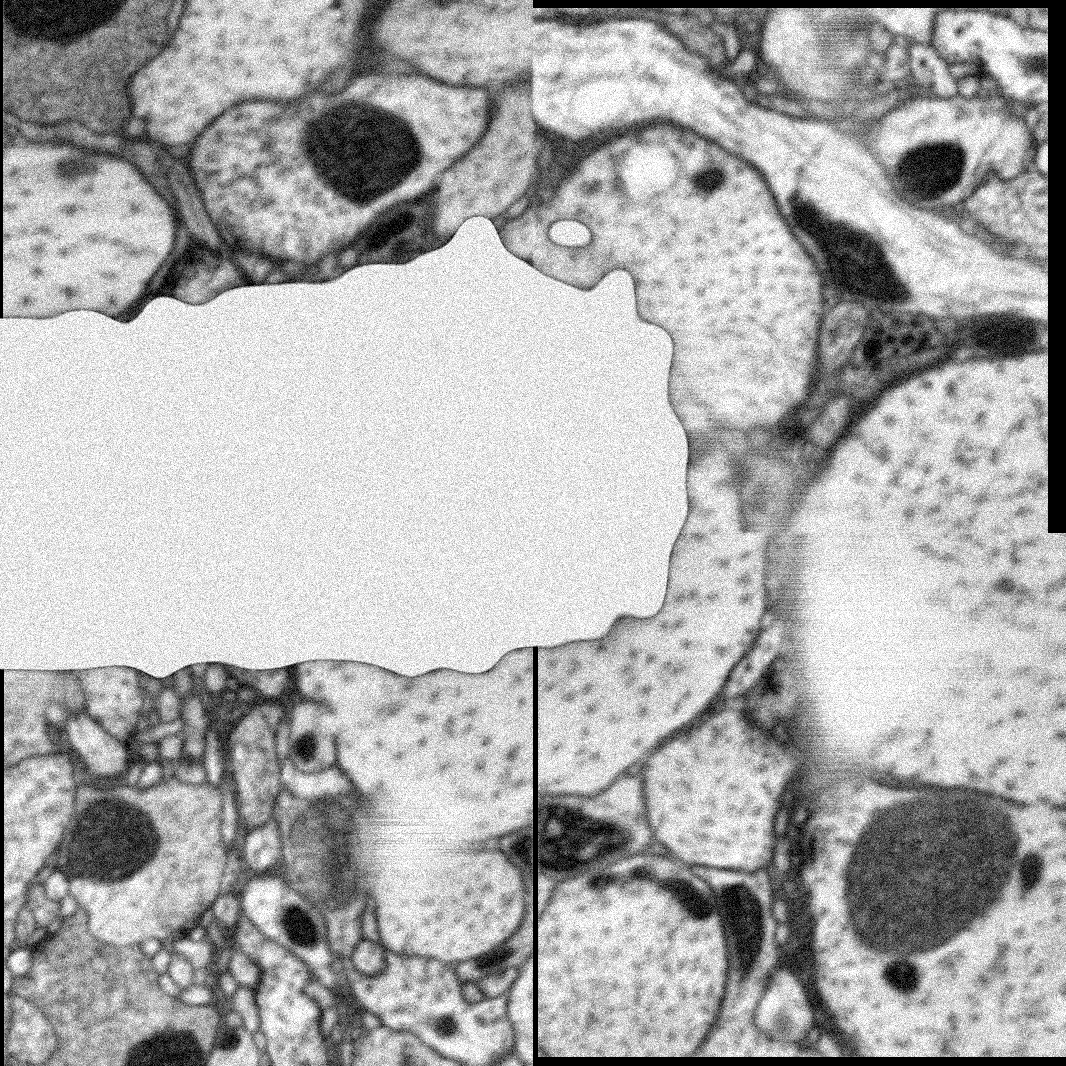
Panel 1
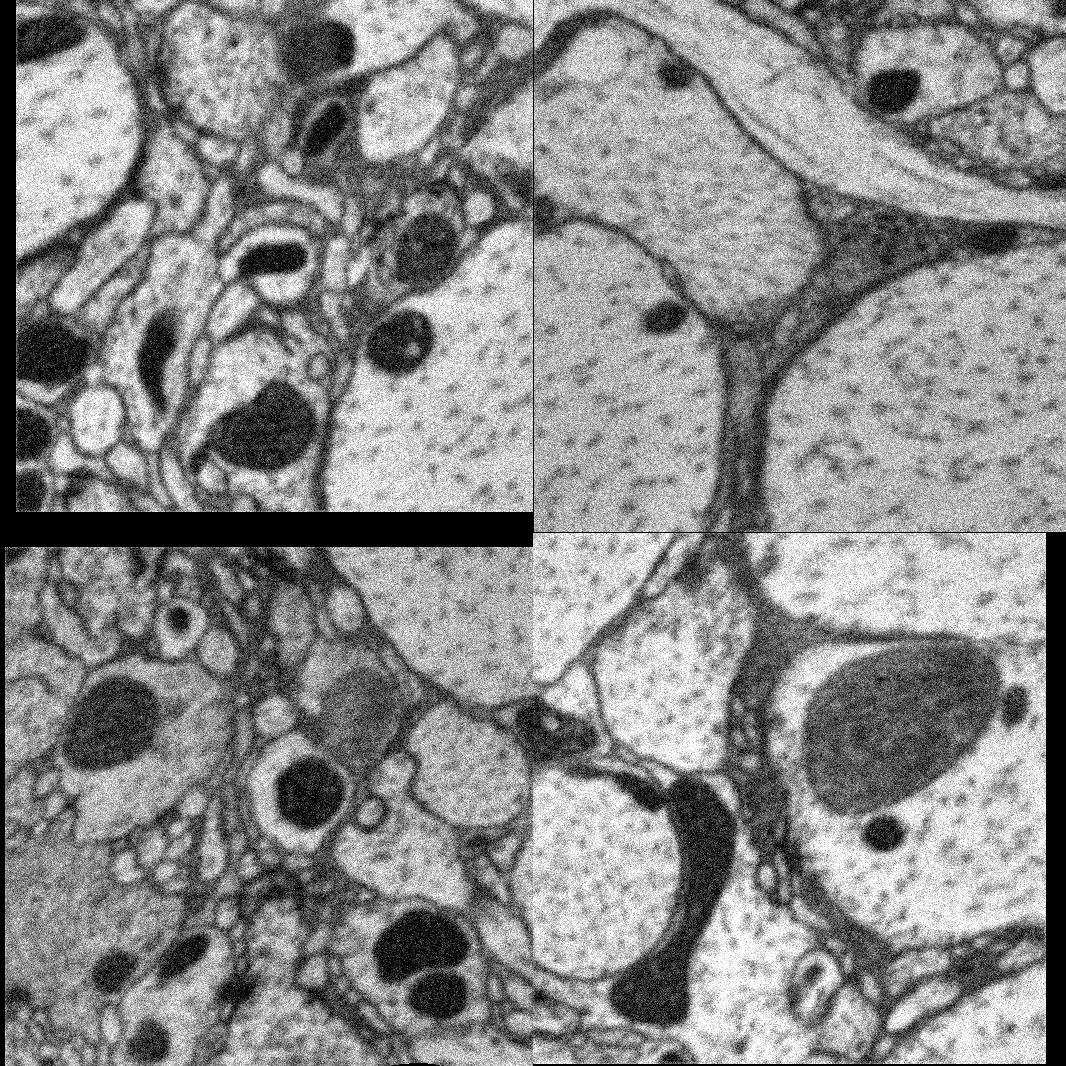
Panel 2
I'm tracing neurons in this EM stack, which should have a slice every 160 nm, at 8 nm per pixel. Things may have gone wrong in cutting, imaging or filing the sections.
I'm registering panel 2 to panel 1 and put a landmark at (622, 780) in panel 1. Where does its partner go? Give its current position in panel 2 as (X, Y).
(571, 671)

